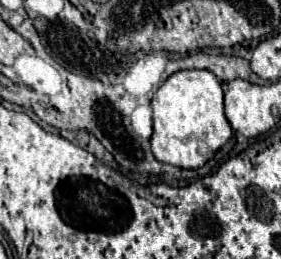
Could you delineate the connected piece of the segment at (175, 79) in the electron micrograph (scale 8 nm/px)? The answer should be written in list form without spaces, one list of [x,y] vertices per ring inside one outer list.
[[[181,70],[169,76],[151,100],[151,152],[163,164],[197,170],[207,164],[233,136],[223,110],[223,82],[209,70]]]

